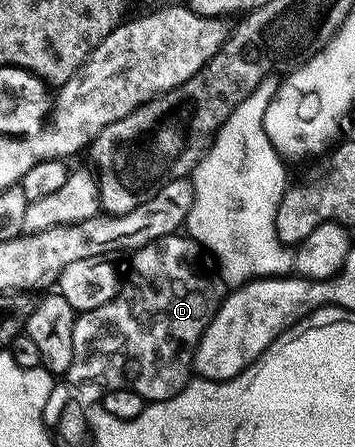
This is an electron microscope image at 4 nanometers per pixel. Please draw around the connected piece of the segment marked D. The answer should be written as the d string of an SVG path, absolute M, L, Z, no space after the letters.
M172 235L150 241L148 245L142 245L140 249L134 250L130 254L129 260L131 260L131 274L128 277L126 274L125 280L120 284L119 294L109 303L105 303L88 313L81 313L76 316L75 326L73 327L73 363L69 367L67 374L65 374L65 381L66 384L72 387L78 387L78 385L103 385L102 387L132 389L137 391L137 395L143 397L144 402L164 401L177 395L187 386L187 382L193 373L195 347L198 345L205 327L209 327L213 315L217 315L217 311L223 305L225 284L219 276L216 266L205 256L205 250L192 237L186 235Z

